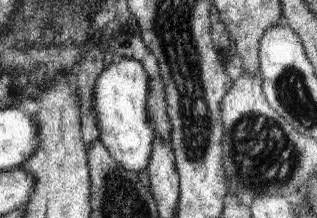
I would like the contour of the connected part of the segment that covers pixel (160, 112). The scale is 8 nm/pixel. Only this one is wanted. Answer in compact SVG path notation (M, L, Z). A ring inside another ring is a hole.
M150 75L149 89L149 119L153 123L156 136L163 138L167 143L169 143L171 124L167 113L163 81L158 77L153 77Z

